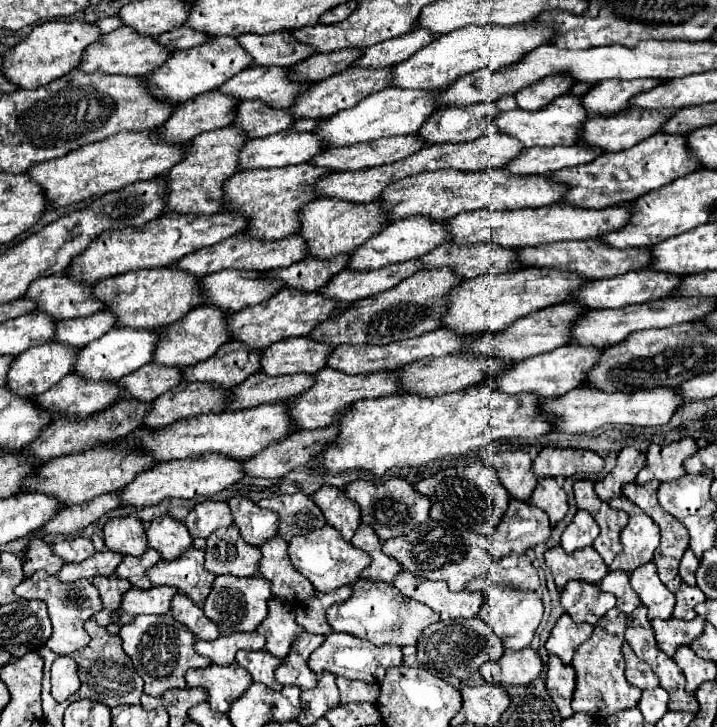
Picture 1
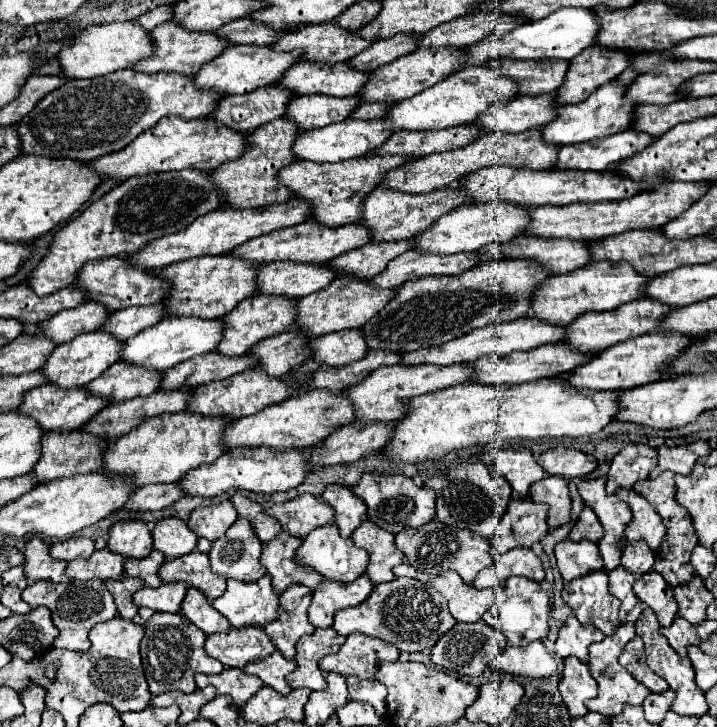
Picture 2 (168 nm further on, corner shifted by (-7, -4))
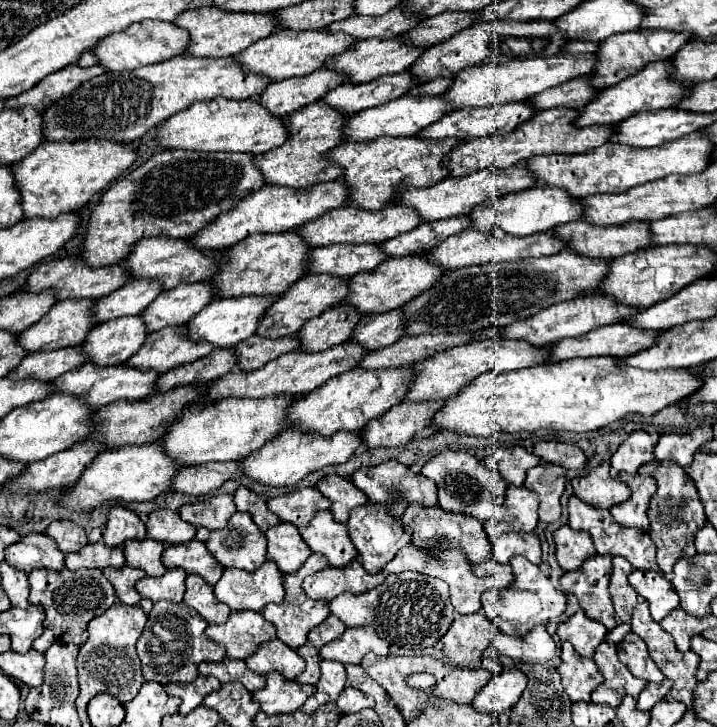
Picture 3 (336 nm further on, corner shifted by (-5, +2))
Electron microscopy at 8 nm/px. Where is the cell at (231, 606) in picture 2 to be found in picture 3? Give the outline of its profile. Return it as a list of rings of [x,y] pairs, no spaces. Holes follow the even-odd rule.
[[[273,561],[263,563],[255,573],[225,569],[213,587],[215,599],[231,611],[261,611],[267,603],[283,601],[283,575]]]

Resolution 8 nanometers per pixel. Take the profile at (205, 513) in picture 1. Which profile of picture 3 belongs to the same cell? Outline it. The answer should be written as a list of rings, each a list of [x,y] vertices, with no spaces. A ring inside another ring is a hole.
[[[217,495],[211,499],[183,505],[179,509],[179,515],[183,521],[195,527],[207,527],[209,531],[213,531],[223,529],[235,511],[237,509],[233,503],[233,495]]]

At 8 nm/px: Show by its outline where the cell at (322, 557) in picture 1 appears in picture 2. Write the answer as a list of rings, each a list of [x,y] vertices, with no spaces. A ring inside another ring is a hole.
[[[335,523],[323,525],[313,529],[305,539],[303,539],[303,547],[299,547],[297,553],[297,561],[301,565],[309,565],[313,567],[319,575],[331,579],[331,581],[341,581],[341,583],[351,583],[357,577],[361,577],[365,573],[367,567],[367,555],[365,551],[361,551],[359,547],[355,547],[355,543],[351,539],[343,539],[339,535],[339,529]]]

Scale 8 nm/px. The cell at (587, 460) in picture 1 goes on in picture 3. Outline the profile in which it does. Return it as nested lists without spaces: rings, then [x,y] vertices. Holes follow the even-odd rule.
[[[543,441],[537,443],[533,453],[543,459],[545,463],[553,463],[553,465],[561,465],[563,469],[585,469],[587,465],[587,457],[585,453],[577,447],[577,445],[569,445],[569,443],[559,443],[559,441]]]

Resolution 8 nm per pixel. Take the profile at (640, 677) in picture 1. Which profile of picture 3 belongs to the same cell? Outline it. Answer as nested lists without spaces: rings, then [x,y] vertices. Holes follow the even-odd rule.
[[[629,633],[627,639],[623,639],[617,645],[617,651],[621,663],[625,663],[635,677],[641,677],[645,681],[657,681],[657,683],[665,679],[663,673],[657,669],[657,665],[651,661],[645,643],[635,633]]]

